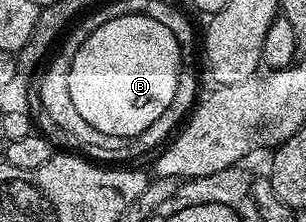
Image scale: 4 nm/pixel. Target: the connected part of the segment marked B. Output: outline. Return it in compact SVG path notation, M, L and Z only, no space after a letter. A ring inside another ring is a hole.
M120 16L103 22L103 26L99 26L83 46L79 46L71 62L71 97L80 117L106 134L139 135L155 122L155 118L159 118L159 114L163 114L163 110L167 110L167 106L171 106L171 98L175 98L175 90L182 83L181 56L183 49L175 34L171 34L167 26L155 22L155 18Z

